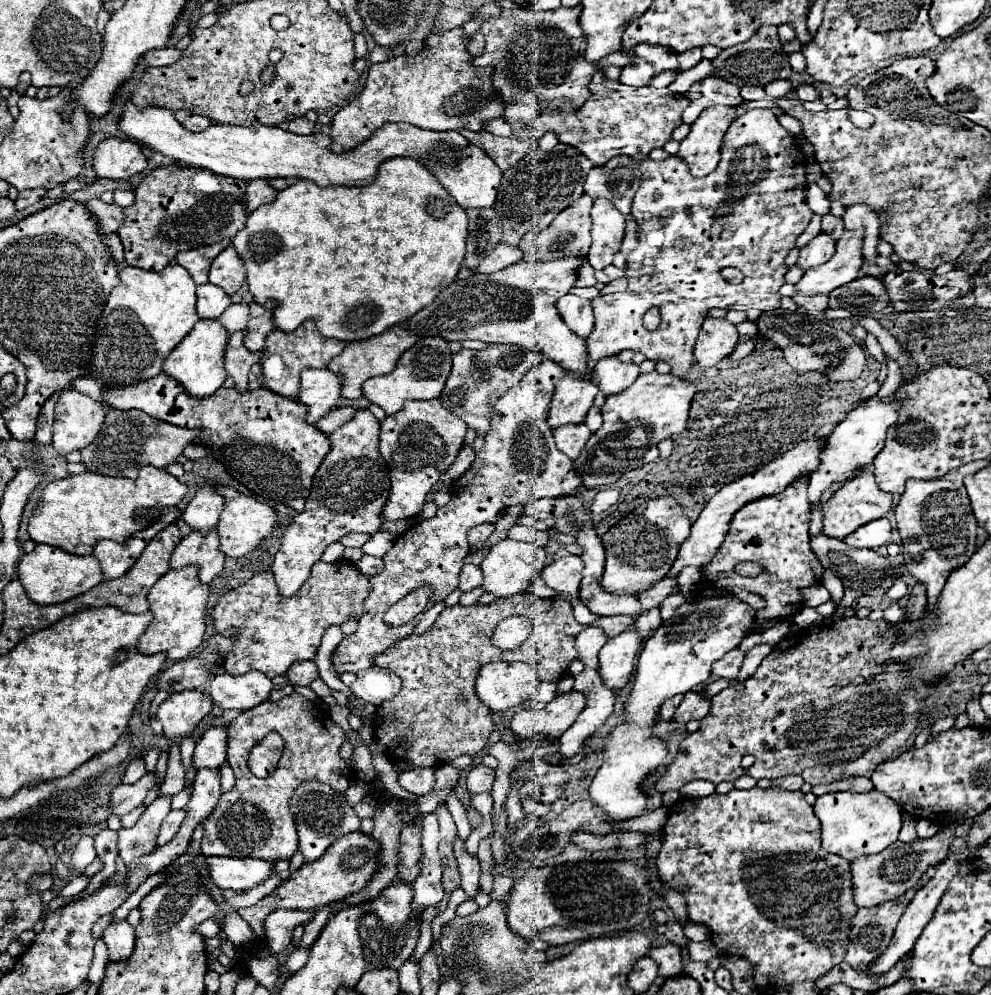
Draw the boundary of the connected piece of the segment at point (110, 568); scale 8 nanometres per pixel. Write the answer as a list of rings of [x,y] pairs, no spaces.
[[[178,508],[166,510],[166,514],[154,526],[134,534],[134,538],[130,538],[130,542],[124,542],[124,544],[118,544],[114,540],[100,540],[94,546],[92,554],[100,562],[104,580],[114,580],[118,576],[124,576],[132,568],[132,564],[138,560],[138,556],[144,552],[144,544],[150,542],[160,530],[164,530],[164,526],[174,524],[178,516],[180,516]]]

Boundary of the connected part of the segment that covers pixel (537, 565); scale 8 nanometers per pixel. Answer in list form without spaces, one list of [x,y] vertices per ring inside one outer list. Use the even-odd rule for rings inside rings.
[[[506,538],[490,548],[490,552],[486,554],[486,558],[480,566],[480,570],[484,574],[482,588],[484,588],[484,592],[494,594],[496,598],[508,598],[508,596],[520,594],[528,588],[532,576],[542,570],[544,562],[546,562],[546,552],[542,546],[528,544],[528,542],[516,542],[516,540]]]

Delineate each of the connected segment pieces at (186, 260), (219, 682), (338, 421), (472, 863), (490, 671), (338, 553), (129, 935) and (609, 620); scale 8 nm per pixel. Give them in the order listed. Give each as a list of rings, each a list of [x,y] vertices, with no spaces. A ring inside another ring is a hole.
[[[230,240],[226,242],[218,242],[214,246],[202,246],[202,248],[194,248],[194,250],[186,250],[180,252],[176,256],[176,262],[180,266],[184,266],[188,270],[188,274],[192,276],[192,280],[196,284],[206,284],[208,282],[208,270],[212,260],[230,244]]]
[[[248,672],[244,676],[218,674],[212,678],[208,694],[222,710],[250,710],[264,700],[268,700],[272,692],[270,678],[260,672]]]
[[[352,406],[334,408],[330,414],[326,414],[326,418],[320,418],[320,420],[316,422],[316,426],[318,426],[320,430],[324,430],[326,434],[332,434],[332,432],[338,430],[342,424],[350,422],[350,420],[354,418],[354,414],[356,414],[356,408],[352,408]]]
[[[456,838],[454,842],[454,852],[460,864],[460,874],[462,874],[462,890],[466,890],[466,894],[470,898],[476,896],[478,892],[478,880],[480,880],[480,864],[476,856],[470,856],[464,848],[464,842],[460,838]]]
[[[490,662],[476,676],[476,694],[492,710],[508,710],[536,694],[538,676],[524,662]]]
[[[334,542],[324,550],[322,560],[324,562],[338,562],[338,560],[342,560],[342,556],[344,556],[344,546],[340,542]]]
[[[122,920],[118,924],[110,924],[104,930],[102,940],[108,946],[110,962],[126,962],[130,958],[130,954],[134,952],[136,934],[134,934],[134,928],[126,920]]]
[[[602,616],[594,622],[594,626],[602,628],[612,638],[614,634],[620,634],[626,626],[630,626],[630,622],[632,618],[626,618],[626,616]]]

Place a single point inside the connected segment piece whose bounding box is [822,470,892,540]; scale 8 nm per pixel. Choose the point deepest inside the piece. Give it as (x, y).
(859, 501)

